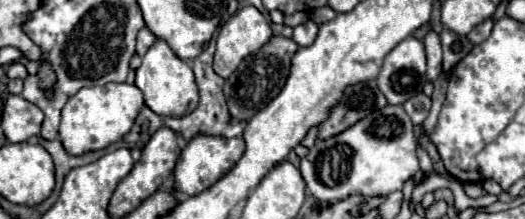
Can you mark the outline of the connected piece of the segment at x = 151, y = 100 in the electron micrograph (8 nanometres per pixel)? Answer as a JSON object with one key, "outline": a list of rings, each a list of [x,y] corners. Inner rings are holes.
{"outline":[[[155,40],[155,44],[143,56],[143,64],[137,70],[137,88],[145,96],[145,104],[161,116],[185,116],[197,108],[199,94],[193,78],[193,70],[187,62],[175,56],[165,40]]]}

